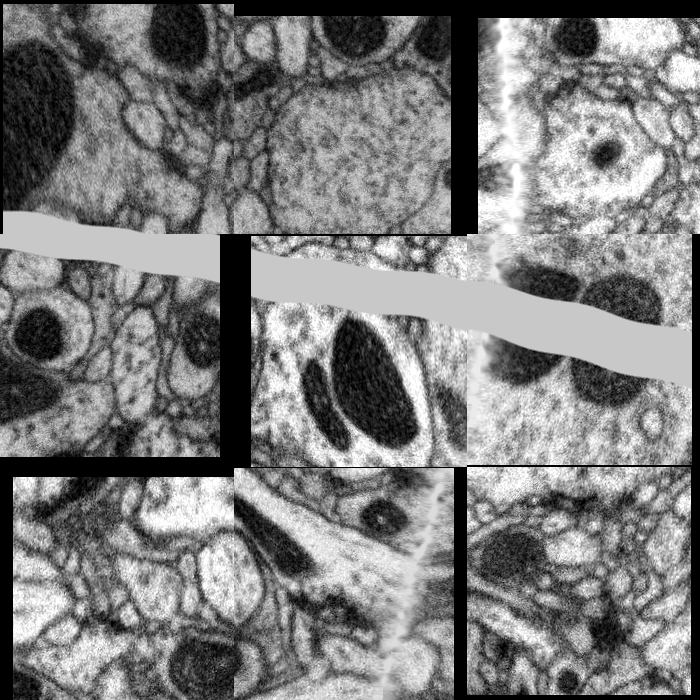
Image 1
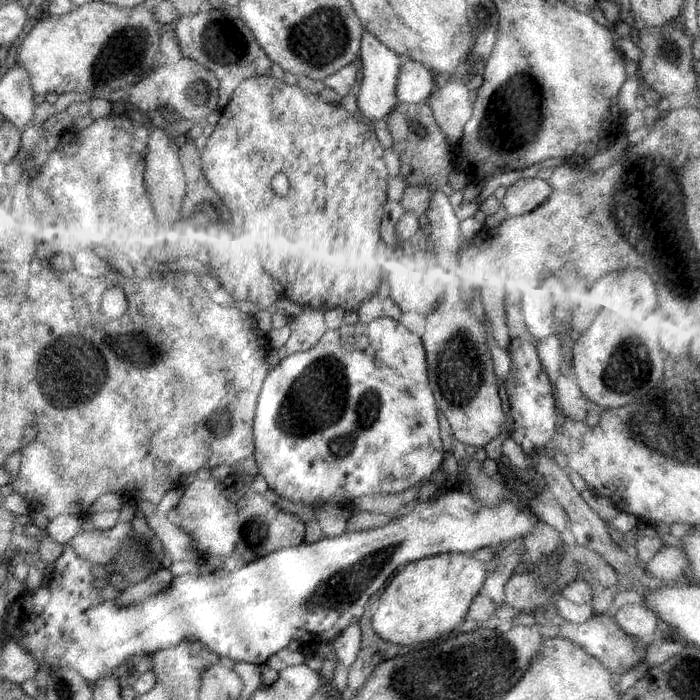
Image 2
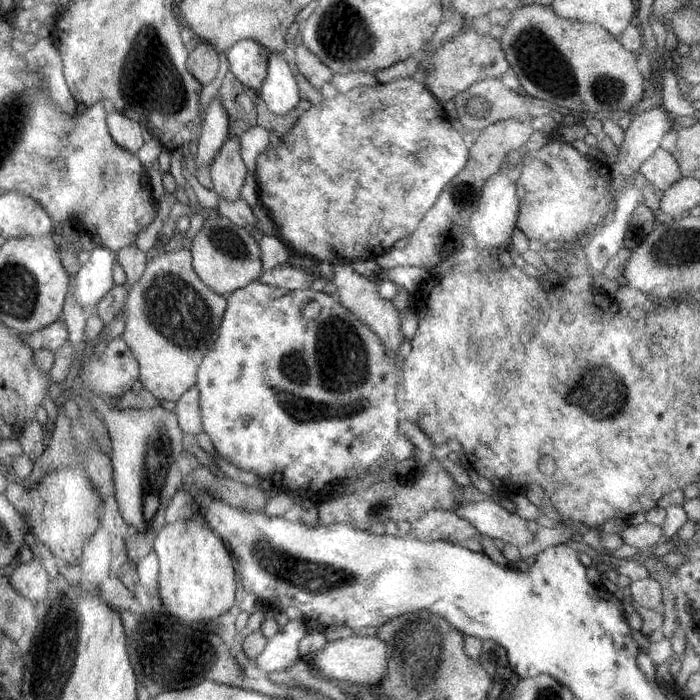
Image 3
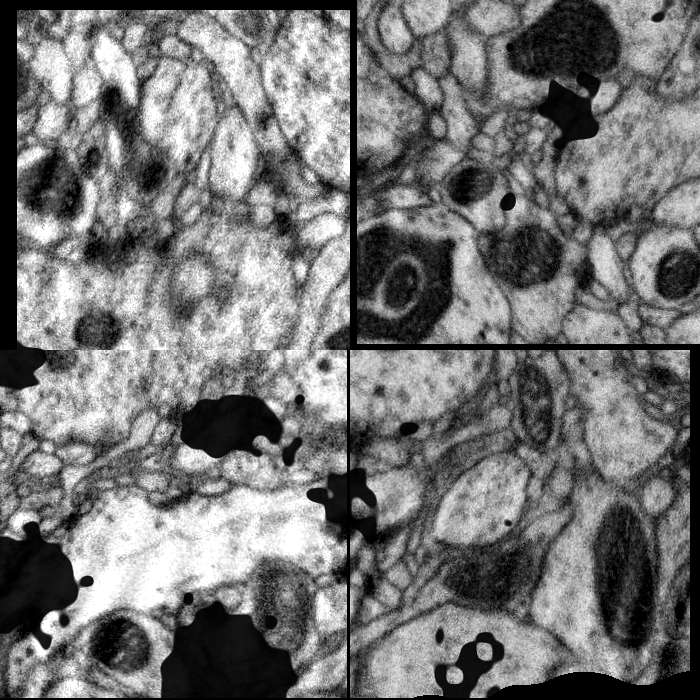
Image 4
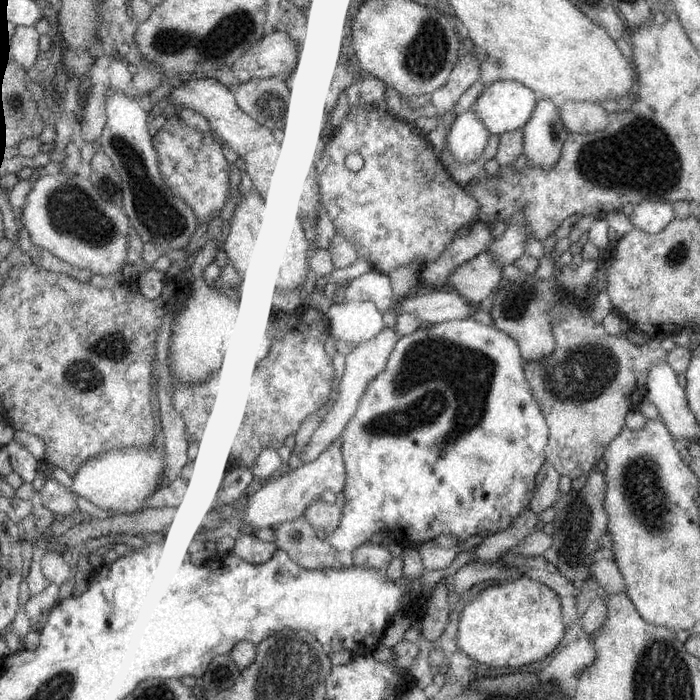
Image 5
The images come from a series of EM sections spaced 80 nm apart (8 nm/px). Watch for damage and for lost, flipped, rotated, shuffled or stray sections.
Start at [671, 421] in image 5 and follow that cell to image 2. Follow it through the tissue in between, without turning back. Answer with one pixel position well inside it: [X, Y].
[536, 308]

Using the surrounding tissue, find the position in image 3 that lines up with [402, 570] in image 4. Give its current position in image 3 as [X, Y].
[257, 640]

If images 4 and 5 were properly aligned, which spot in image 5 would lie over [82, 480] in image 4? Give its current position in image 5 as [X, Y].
[100, 522]

